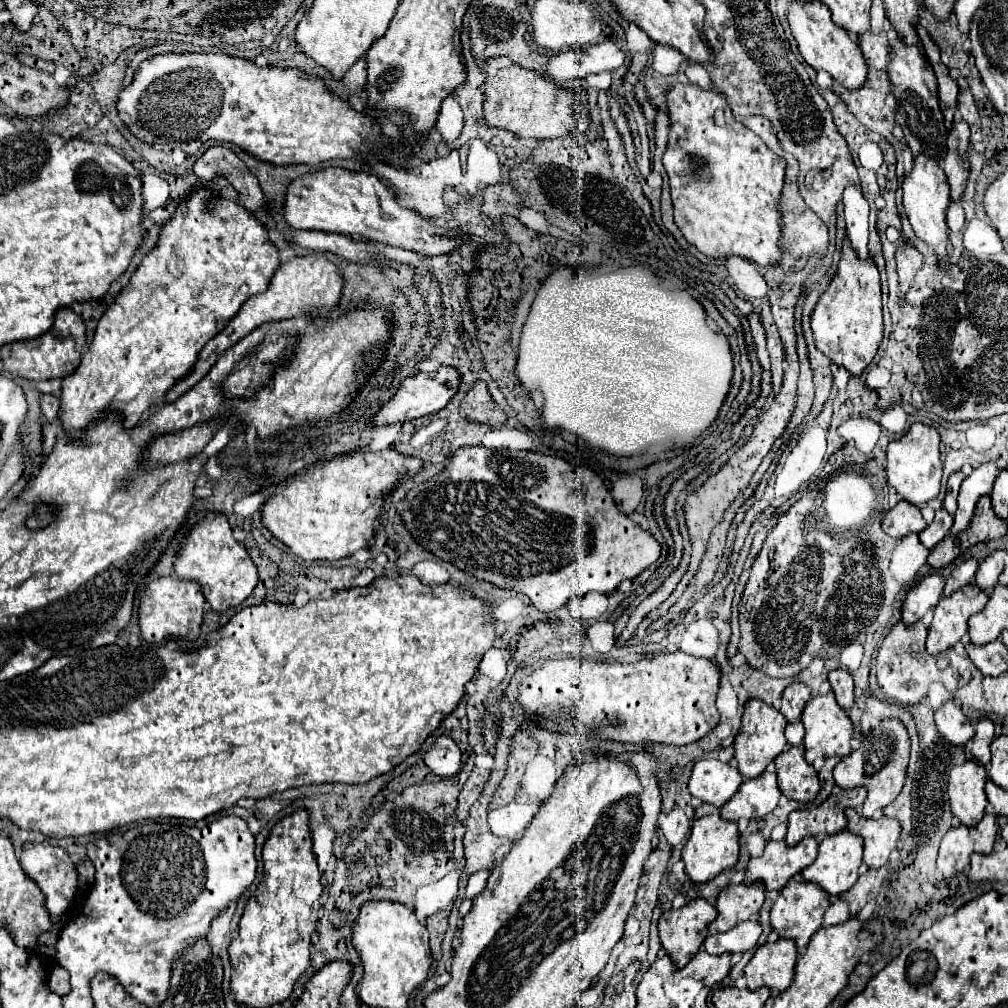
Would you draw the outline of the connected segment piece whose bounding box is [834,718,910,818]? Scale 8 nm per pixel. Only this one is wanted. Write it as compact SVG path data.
M882 720L878 728L874 728L870 734L862 738L860 744L856 744L854 752L834 768L834 780L840 788L858 788L864 786L868 790L868 798L862 808L864 818L880 816L882 810L900 794L906 778L908 768L908 754L910 754L910 740L906 734L906 728L900 720Z

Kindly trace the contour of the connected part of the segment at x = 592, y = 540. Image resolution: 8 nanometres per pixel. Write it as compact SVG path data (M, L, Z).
M466 446L466 448L460 448L454 454L454 458L448 464L448 468L440 476L428 480L424 484L418 484L418 486L414 486L408 492L406 504L408 504L408 510L402 512L402 518L406 522L406 528L436 558L446 560L446 562L452 562L460 570L466 570L466 572L474 574L476 578L482 578L486 582L492 582L492 584L496 584L500 588L512 588L514 592L526 594L532 600L532 604L538 610L542 610L542 612L558 610L560 606L568 604L570 598L588 594L590 592L590 578L586 578L586 574L608 574L608 582L614 582L614 584L618 582L618 586L620 586L620 580L616 580L616 574L640 574L642 570L646 570L648 566L652 566L660 558L660 550L662 550L660 544L654 540L652 534L648 534L646 530L642 530L636 522L632 522L626 514L622 514L618 510L614 498L610 496L608 488L604 486L604 482L602 482L602 478L598 474L594 474L586 466L572 466L572 464L560 460L560 458L544 456L540 452L490 450L490 448L484 448L484 446Z

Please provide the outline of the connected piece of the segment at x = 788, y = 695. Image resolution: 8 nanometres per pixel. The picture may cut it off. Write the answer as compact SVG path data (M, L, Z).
M794 682L784 690L784 694L782 694L782 714L786 716L786 720L790 724L800 720L800 714L802 714L808 700L810 700L810 688L800 684L800 682Z

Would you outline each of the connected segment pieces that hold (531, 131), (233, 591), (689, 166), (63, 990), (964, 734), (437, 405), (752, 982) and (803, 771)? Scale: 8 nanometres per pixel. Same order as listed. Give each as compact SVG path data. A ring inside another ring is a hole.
M490 58L486 62L488 80L484 86L484 118L490 126L510 130L520 138L552 140L564 138L574 132L588 132L590 128L590 108L588 96L578 96L572 88L558 88L542 74L530 68L516 66L510 58ZM584 110L584 118L580 116Z
M214 514L196 524L182 544L176 562L176 576L182 580L196 580L204 590L204 598L212 612L226 612L238 602L244 602L258 584L258 572L246 548L232 536L232 528L224 514Z
M672 84L668 92L670 106L670 138L664 154L664 168L668 172L674 222L682 230L684 238L694 244L702 254L714 260L726 260L740 256L758 266L776 266L784 258L782 250L782 210L780 198L784 190L786 160L774 154L752 130L732 116L726 98L714 90L702 90L700 86Z
M56 964L48 970L48 984L50 984L50 990L54 990L60 996L68 994L68 990L70 990L70 984L66 980L66 970Z
M946 702L940 710L936 710L934 720L940 736L954 746L964 746L966 742L970 742L970 738L974 738L974 728L970 720L954 702Z
M442 366L436 372L420 372L412 378L406 378L400 384L396 396L374 416L374 424L384 426L384 424L394 424L398 420L414 420L426 414L434 414L454 398L458 388L460 388L460 374L454 372L452 366Z
M780 938L774 944L766 942L756 950L752 960L746 964L744 974L750 990L762 986L774 990L786 990L792 984L798 950L792 940Z
M794 746L782 752L774 760L774 764L776 764L780 792L786 798L802 804L808 804L816 798L820 782L812 764L808 764L804 758L804 746Z

